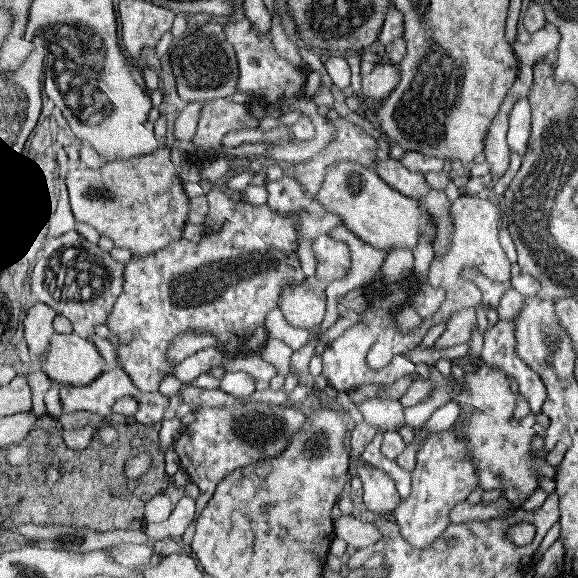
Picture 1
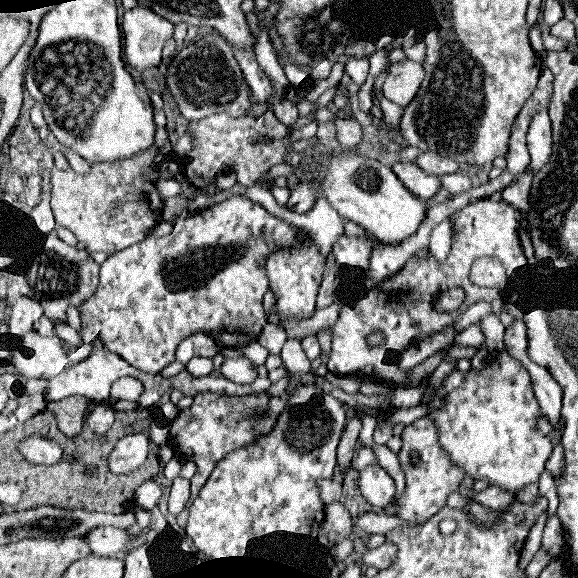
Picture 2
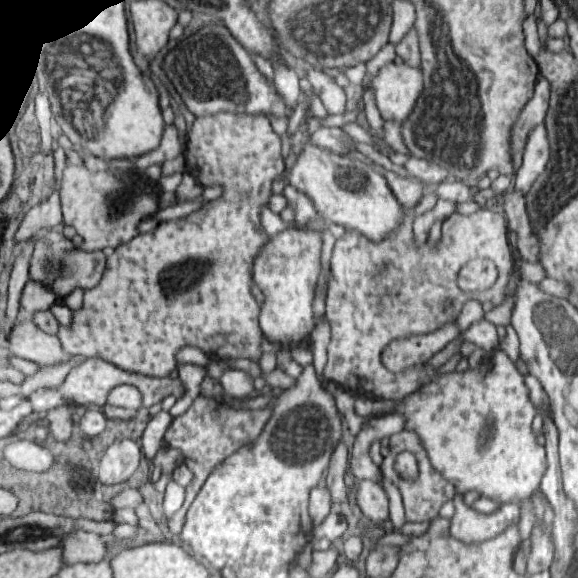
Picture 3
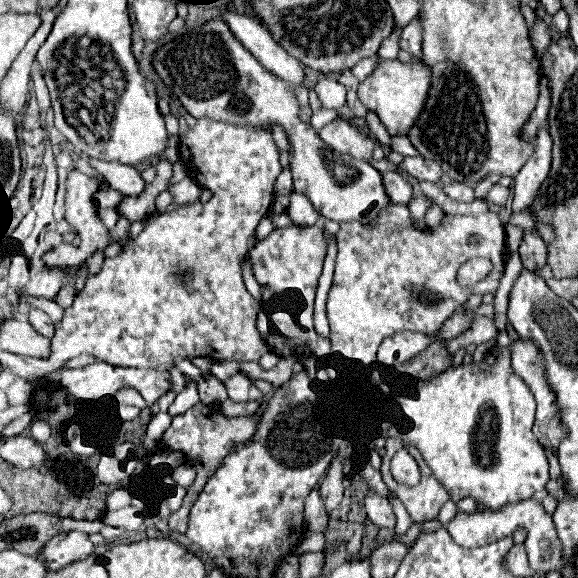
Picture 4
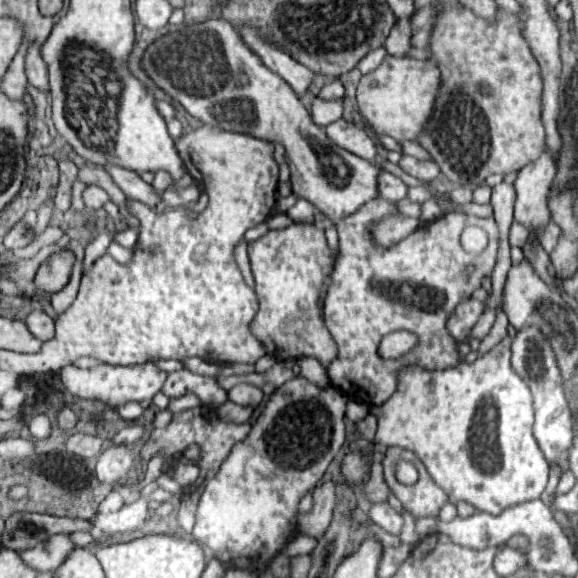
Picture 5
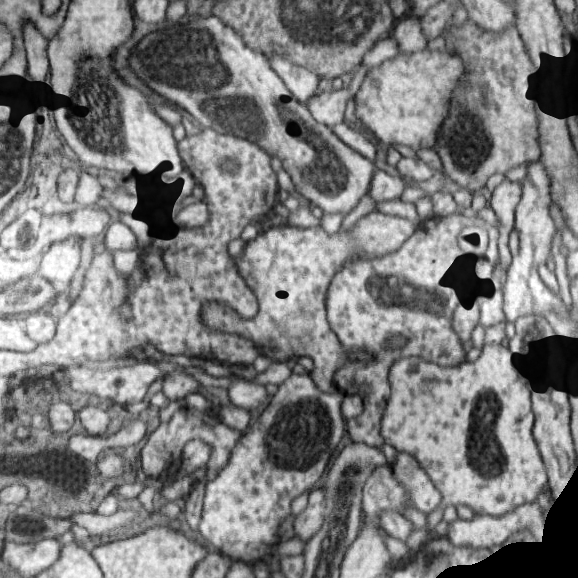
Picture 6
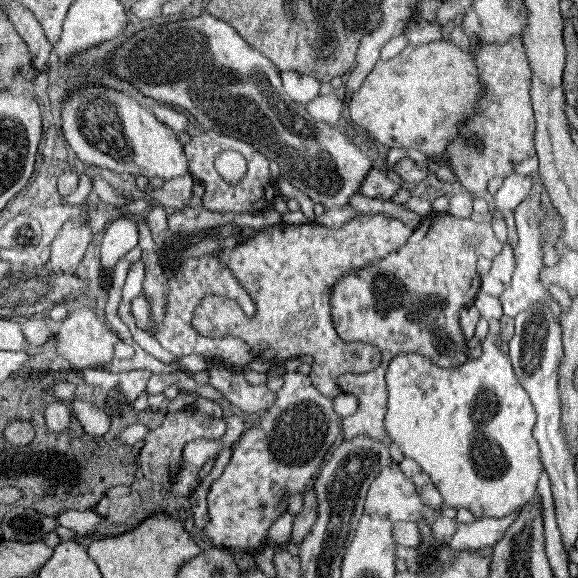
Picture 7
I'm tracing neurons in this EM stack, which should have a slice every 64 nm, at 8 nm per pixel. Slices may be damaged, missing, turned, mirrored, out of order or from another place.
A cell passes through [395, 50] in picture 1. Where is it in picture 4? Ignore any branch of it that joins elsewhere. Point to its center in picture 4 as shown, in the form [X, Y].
[411, 38]

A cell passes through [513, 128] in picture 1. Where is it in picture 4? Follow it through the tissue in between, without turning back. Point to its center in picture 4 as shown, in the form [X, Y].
[532, 176]

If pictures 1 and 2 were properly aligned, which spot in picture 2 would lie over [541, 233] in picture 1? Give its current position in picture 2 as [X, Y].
[560, 234]

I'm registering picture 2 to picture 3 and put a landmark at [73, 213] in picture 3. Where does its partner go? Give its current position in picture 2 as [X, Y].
[66, 220]

